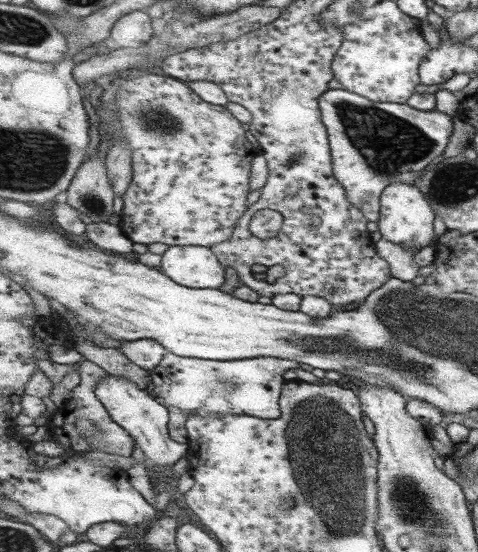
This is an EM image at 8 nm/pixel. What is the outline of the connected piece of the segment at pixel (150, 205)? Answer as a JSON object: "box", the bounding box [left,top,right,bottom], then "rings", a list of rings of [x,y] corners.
{"box":[116,75,257,248],"rings":[[[136,75],[122,82],[117,93],[116,111],[120,113],[124,135],[133,149],[134,177],[123,195],[122,231],[134,243],[151,248],[153,243],[170,246],[211,248],[228,241],[239,219],[248,211],[253,159],[257,156],[246,129],[225,106],[208,103],[189,83],[168,75]]]}

